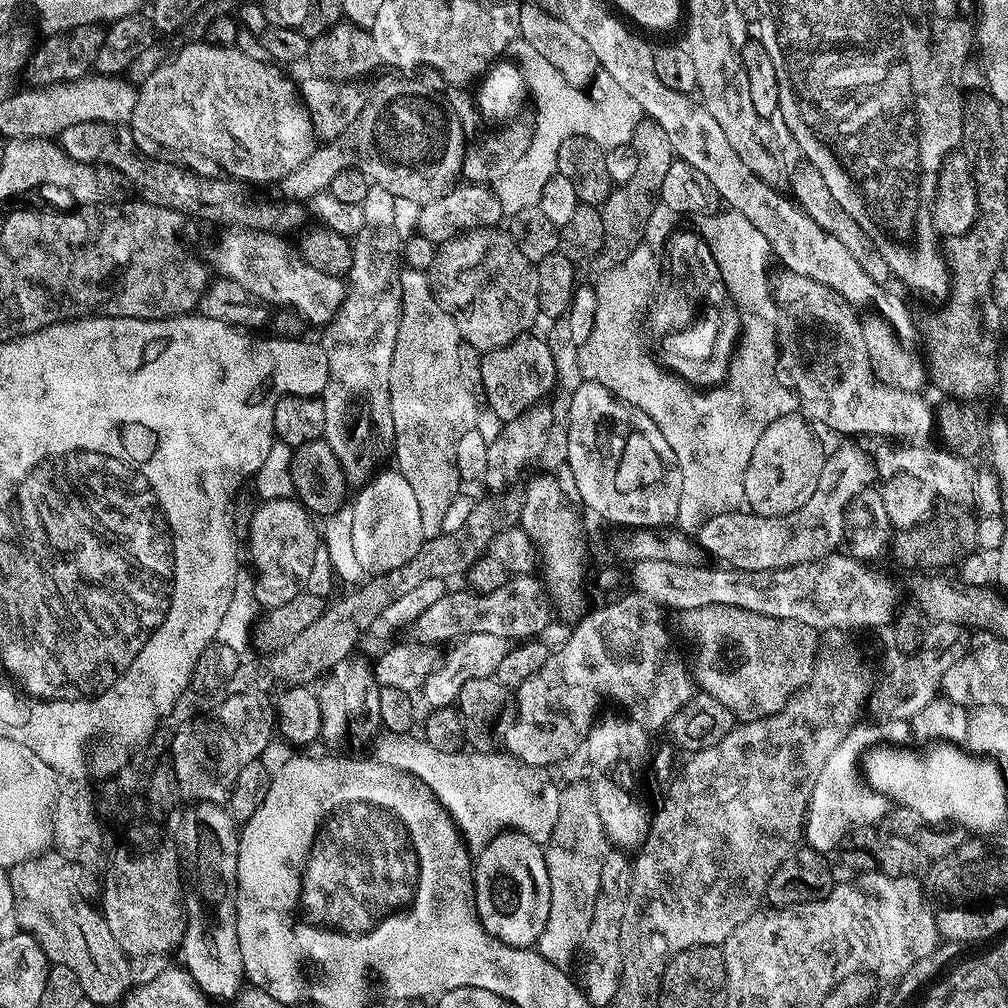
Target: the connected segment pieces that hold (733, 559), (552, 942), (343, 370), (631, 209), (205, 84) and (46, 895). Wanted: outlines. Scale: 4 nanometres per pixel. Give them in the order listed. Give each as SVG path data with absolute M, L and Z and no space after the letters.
M844 444L825 455L818 488L798 510L784 517L762 517L749 510L718 514L695 530L694 539L707 555L709 552L716 559L713 561L753 574L767 574L777 568L793 568L822 560L845 543L844 516L848 513L848 503L860 491L862 482L872 482L877 476L869 453L867 456L856 444Z
M564 784L558 802L558 823L544 848L546 870L550 874L550 918L540 936L539 955L550 964L568 966L579 953L580 943L590 930L594 902L598 898L598 882L602 878L602 862L610 851L602 820L595 809L592 789L585 784Z
M377 184L369 187L362 205L364 229L354 237L352 246L346 299L331 324L323 329L322 347L328 363L324 410L328 423L324 426L323 439L339 458L352 486L367 484L373 471L372 456L368 453L376 436L372 424L387 425L392 418L388 371L402 318L402 233L394 226L395 201L390 190L382 190Z
M651 122L641 123L636 135L632 138L631 145L637 152L638 170L630 181L613 187L612 193L600 208L604 241L602 250L594 261L594 267L600 274L614 270L614 266L626 262L626 258L630 258L630 254L634 254L636 247L644 241L650 214L654 214L654 210L658 207L662 181L666 179L666 170L670 170L674 159L670 138L660 131L657 124Z
M203 43L186 45L177 56L175 53L162 66L158 66L154 74L143 77L130 119L133 133L141 141L149 140L160 148L173 148L176 152L201 152L206 159L221 164L228 171L225 173L241 182L278 182L290 174L290 170L298 170L298 166L302 166L302 162L306 162L306 158L316 151L318 137L297 85L295 88L291 78L284 73L287 71L267 59L255 60L239 52L236 46Z
M48 850L38 856L21 859L8 872L8 881L12 891L12 916L16 920L15 927L31 934L42 946L46 958L52 964L67 966L74 970L78 982L82 982L85 1001L92 1004L119 1005L133 987L132 968L129 957L114 942L114 934L110 934L110 926L106 926L103 915L92 909L93 905L78 894L76 883L72 877L70 866L55 851Z

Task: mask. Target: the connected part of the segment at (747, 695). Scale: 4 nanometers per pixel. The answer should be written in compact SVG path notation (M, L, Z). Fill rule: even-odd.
M721 604L690 609L684 618L685 634L696 640L694 680L699 691L718 698L737 721L778 714L790 697L807 686L814 657L820 651L822 636L817 629L790 618L770 618ZM788 656L796 656L796 660Z

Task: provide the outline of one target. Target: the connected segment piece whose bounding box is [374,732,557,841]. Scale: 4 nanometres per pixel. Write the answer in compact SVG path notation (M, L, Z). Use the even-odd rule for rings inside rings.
M399 732L377 735L374 740L375 759L418 778L427 788L432 789L457 829L469 841L483 841L489 834L501 830L515 830L520 825L522 798L534 798L534 788L552 788L557 784L552 776L547 776L549 773L545 769L530 768L504 754L502 757L487 756L489 753L484 750L443 752L434 750L434 746L422 738L416 737L415 740L414 737Z

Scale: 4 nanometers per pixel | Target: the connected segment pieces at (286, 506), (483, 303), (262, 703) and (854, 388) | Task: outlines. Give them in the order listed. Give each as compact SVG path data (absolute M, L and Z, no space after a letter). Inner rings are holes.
M295 498L263 501L256 509L248 535L250 535L248 548L252 551L252 564L256 567L256 570L254 569L256 602L264 610L286 606L290 598L305 591L310 578L310 569L314 567L314 554L322 547L322 532L313 513Z
M499 227L473 229L439 245L430 269L430 279L436 301L446 314L450 314L450 318L454 318L461 341L476 347L480 353L514 342L514 338L525 335L531 329L528 327L540 316L536 265L526 258L526 254L522 254L522 250L518 250L507 231Z
M243 692L225 695L223 699L211 712L203 713L200 719L175 729L171 737L170 763L185 801L223 805L232 796L238 774L249 762L261 759L263 751L274 740L277 722L271 695Z
M784 270L781 275L773 281L773 300L776 304L776 336L777 336L777 351L780 368L783 374L781 375L781 383L791 388L793 395L797 399L797 403L803 412L803 415L810 419L813 423L820 423L834 432L842 434L866 434L868 436L886 436L888 440L897 440L900 442L924 442L931 432L934 432L934 414L929 408L926 401L920 397L920 394L912 392L903 392L900 389L889 389L887 385L881 384L880 380L873 372L873 364L870 362L869 350L866 347L866 338L864 332L864 324L858 320L855 312L857 312L847 301L841 300L832 288L822 286L820 282L814 279L805 278L802 275L794 274L793 272Z

